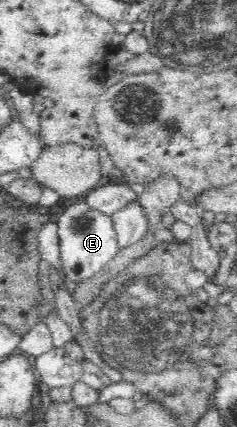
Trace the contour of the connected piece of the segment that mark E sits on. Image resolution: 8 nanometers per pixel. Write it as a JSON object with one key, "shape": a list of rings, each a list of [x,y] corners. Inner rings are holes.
{"shape":[[[84,196],[65,208],[57,209],[59,256],[65,281],[67,284],[86,282],[98,274],[120,251],[116,243],[113,219],[108,214],[89,206]]]}

